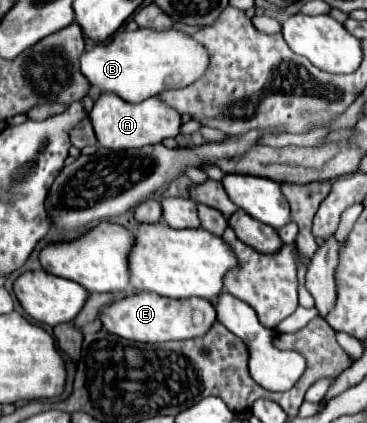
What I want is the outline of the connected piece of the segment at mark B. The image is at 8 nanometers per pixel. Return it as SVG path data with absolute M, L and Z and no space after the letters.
M117 31L109 41L95 43L79 57L81 73L91 87L103 93L115 93L127 103L141 103L165 89L181 89L197 81L207 65L209 55L205 47L195 43L187 33L169 31Z

